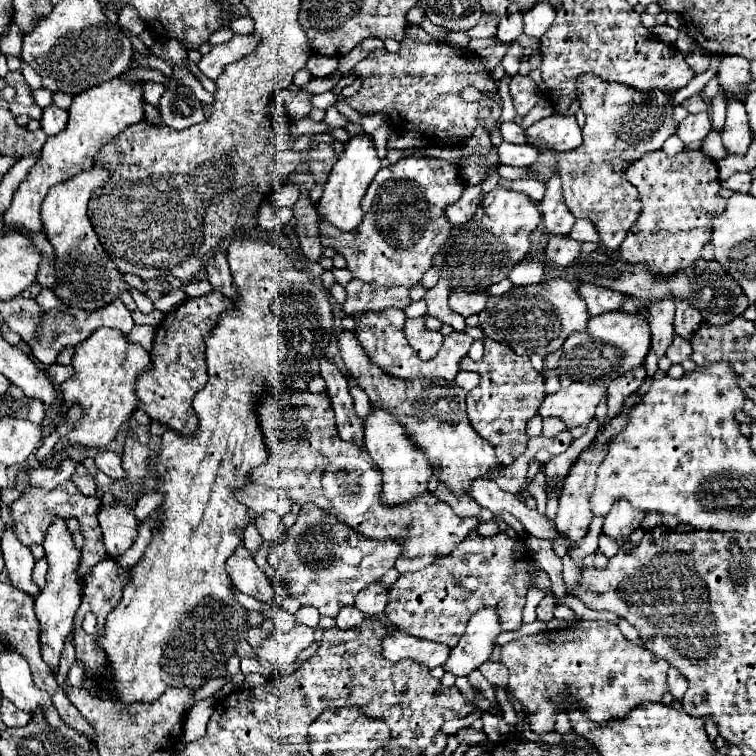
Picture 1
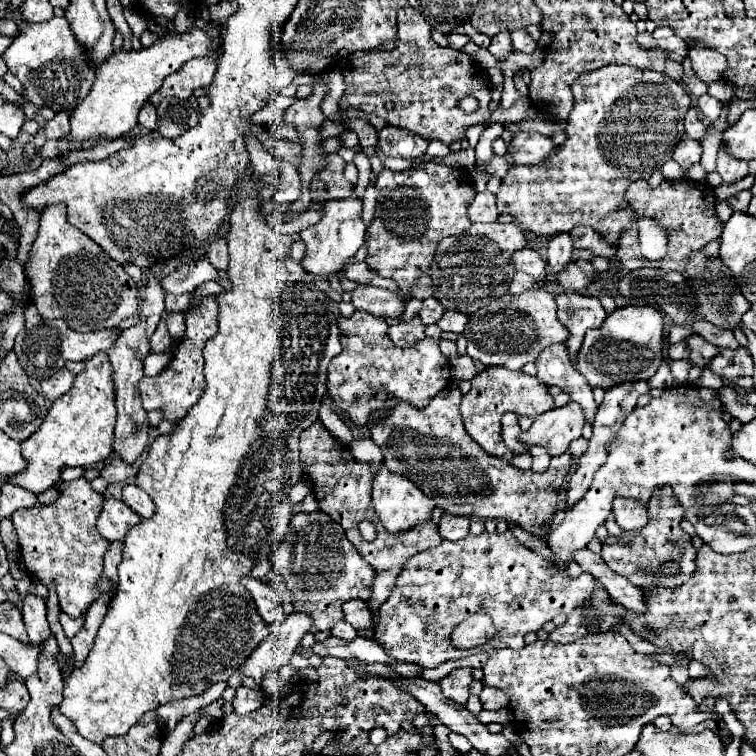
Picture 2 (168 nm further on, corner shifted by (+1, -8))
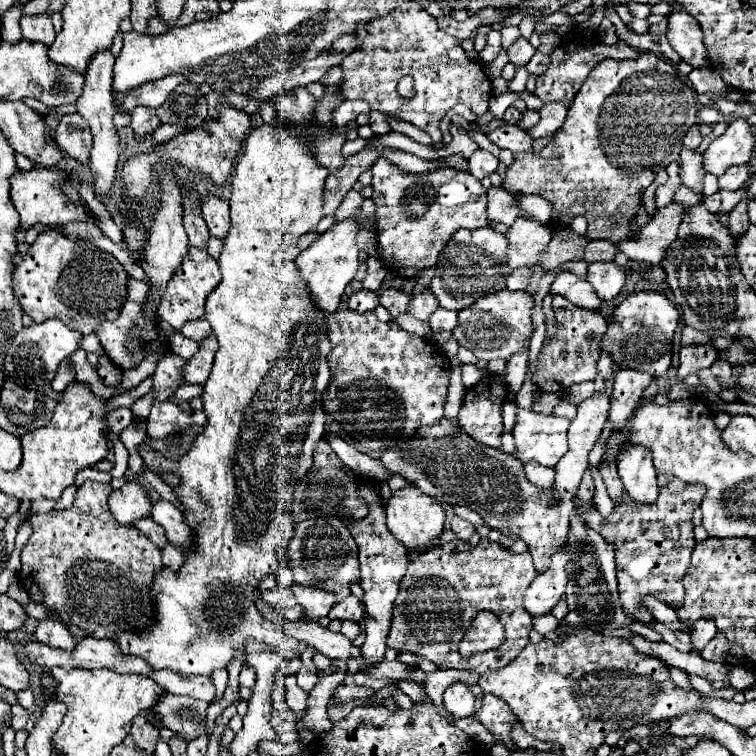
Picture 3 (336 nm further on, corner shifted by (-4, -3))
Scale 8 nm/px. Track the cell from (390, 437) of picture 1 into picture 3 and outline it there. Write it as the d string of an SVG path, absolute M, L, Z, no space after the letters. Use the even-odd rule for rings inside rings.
M406 487L394 491L386 507L386 523L390 533L408 549L408 551L426 551L440 545L440 535L444 531L444 509L432 497L416 491L416 487Z

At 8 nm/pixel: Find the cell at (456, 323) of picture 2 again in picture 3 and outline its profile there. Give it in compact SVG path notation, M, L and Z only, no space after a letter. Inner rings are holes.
M438 307L432 317L428 319L428 325L434 333L438 331L452 331L452 327L456 327L456 311L448 311L448 309L442 309Z

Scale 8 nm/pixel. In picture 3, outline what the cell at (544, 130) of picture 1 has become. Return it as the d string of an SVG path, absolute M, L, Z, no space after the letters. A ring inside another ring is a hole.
M502 125L502 127L496 127L494 131L486 133L486 137L498 145L500 149L508 149L512 153L522 153L522 151L530 151L532 147L532 139L526 135L524 129L516 127L516 125Z

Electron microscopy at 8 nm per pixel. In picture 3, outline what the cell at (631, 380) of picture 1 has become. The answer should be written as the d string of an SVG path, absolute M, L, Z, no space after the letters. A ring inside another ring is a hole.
M622 369L616 373L614 393L610 403L610 423L614 427L622 427L634 413L640 403L642 391L652 383L652 375L640 373L634 369Z

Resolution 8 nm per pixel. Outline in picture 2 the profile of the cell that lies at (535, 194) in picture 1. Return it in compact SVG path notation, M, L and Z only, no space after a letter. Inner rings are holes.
M487 190L479 192L473 204L467 208L467 216L471 222L495 222L499 218L499 212L495 206L495 194Z

